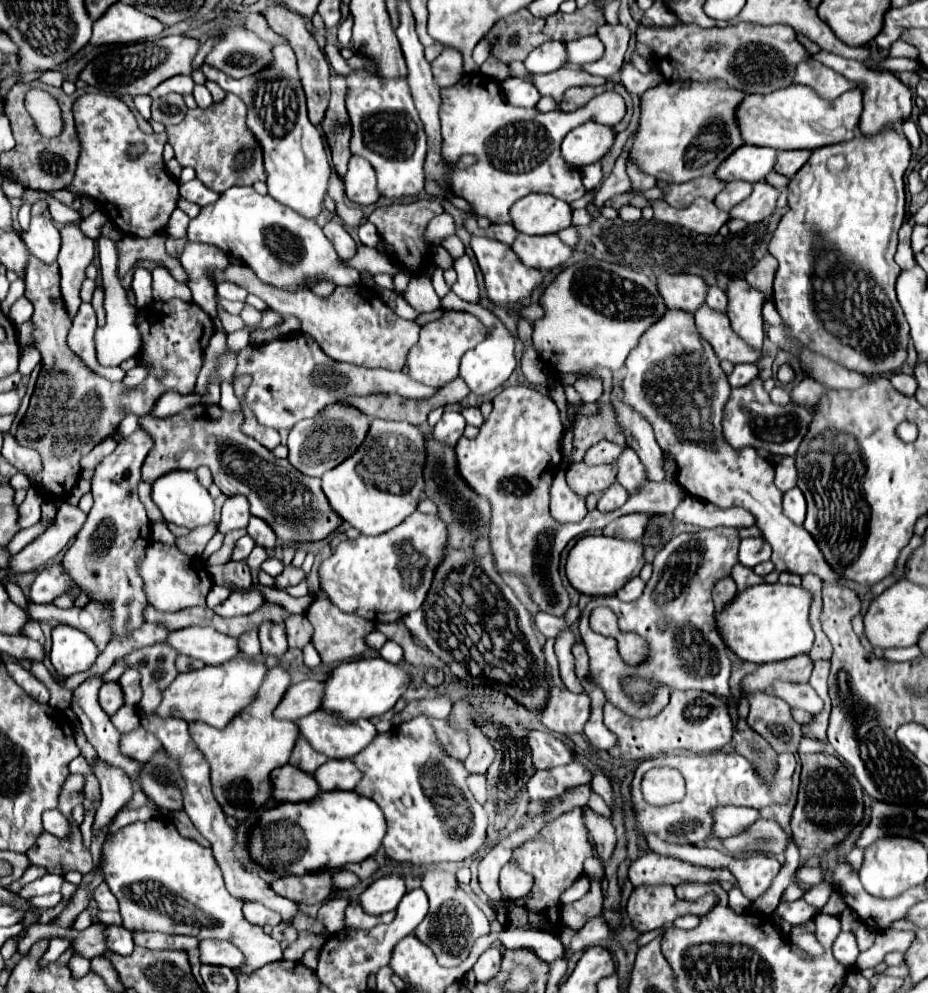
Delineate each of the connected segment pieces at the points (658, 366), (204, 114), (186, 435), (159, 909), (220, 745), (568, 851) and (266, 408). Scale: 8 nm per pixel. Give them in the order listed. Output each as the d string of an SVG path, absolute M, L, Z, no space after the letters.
M666 311L666 317L652 325L650 331L642 335L642 341L630 353L624 363L626 375L618 379L618 387L622 389L624 403L638 411L654 429L658 445L672 453L678 463L678 483L688 491L688 495L704 499L712 505L722 509L726 507L742 507L756 517L756 527L762 531L762 537L772 547L772 563L776 571L790 571L790 573L814 573L824 583L836 583L840 577L826 565L814 537L806 533L802 525L794 525L782 513L782 491L774 485L774 465L762 459L752 447L744 447L740 451L732 449L722 433L722 415L724 407L730 399L730 385L726 373L720 369L720 361L714 355L710 343L700 337L694 327L694 315L682 311Z
M226 93L224 101L212 103L208 109L200 109L200 107L188 109L182 123L166 127L168 143L174 147L176 161L182 167L194 167L196 177L216 193L224 193L232 185L254 185L256 181L266 181L264 163L262 163L264 161L262 147L260 147L258 139L254 137L254 133L246 125L246 111L248 109L246 109L246 105L244 105L244 101L240 97L236 97L234 93Z
M202 403L168 419L154 419L150 415L142 417L138 425L154 441L154 447L142 465L142 479L152 483L170 471L194 471L200 465L206 465L212 471L218 489L226 497L244 495L250 503L250 513L264 519L284 545L328 537L342 519L330 509L326 495L320 489L320 479L298 473L298 469L290 467L288 459L274 457L272 451L244 435L240 429L242 421L242 411L230 413L220 405L208 407Z
M168 817L150 819L146 823L134 823L126 829L120 829L108 843L102 845L102 871L106 873L106 883L112 895L120 901L120 915L128 931L160 931L168 935L192 935L198 937L198 941L230 941L238 945L242 953L246 953L246 965L242 965L242 969L234 969L234 973L252 973L266 963L282 959L280 943L266 935L262 927L248 923L242 915L244 901L230 895L230 891L224 887L224 879L212 857L212 851L192 839L182 837L176 831L174 821L170 821Z
M274 667L262 683L254 705L242 711L242 715L234 717L234 721L230 721L224 729L214 729L200 721L190 723L190 735L212 767L212 791L226 817L246 821L254 811L260 811L260 807L266 807L266 803L272 799L274 787L270 773L272 769L288 763L300 735L294 721L278 721L272 713L290 685L292 675L284 667Z
M574 807L566 813L562 813L558 819L548 821L540 833L518 847L512 849L512 859L520 869L526 873L534 875L534 889L532 893L524 899L524 907L520 901L520 907L513 907L513 901L508 904L508 919L512 927L528 927L528 929L540 929L540 931L552 931L560 923L560 905L558 897L564 889L568 889L580 875L582 875L582 865L586 857L592 855L592 845L588 839L588 829L584 825L582 809Z
M306 333L274 341L270 345L254 347L248 345L238 353L236 375L250 373L254 377L246 403L256 413L260 425L276 429L292 429L298 421L314 417L320 409L330 403L344 401L348 395L368 395L368 393L398 393L410 399L428 399L436 395L438 389L412 381L402 371L388 369L362 369L346 363L336 363L318 349L316 341Z

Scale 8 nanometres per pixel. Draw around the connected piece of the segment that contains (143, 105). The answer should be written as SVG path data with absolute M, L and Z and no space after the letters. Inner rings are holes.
M140 95L140 97L134 99L134 105L136 105L138 113L140 113L146 121L150 121L150 103L152 103L152 99L150 99L148 95Z

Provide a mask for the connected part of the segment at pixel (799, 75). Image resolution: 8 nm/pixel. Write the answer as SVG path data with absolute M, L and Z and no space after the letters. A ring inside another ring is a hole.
M806 59L806 61L798 63L792 81L800 83L800 85L808 85L820 97L828 97L828 99L834 99L834 97L838 97L838 95L842 95L844 91L850 91L850 89L864 89L864 85L842 77L834 69L822 65L814 59Z

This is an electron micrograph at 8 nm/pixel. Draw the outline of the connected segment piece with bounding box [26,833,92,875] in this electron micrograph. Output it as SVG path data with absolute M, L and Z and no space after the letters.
M42 833L36 845L26 853L30 865L44 867L48 873L78 871L82 875L92 871L92 863L72 863L72 841L58 841L58 837Z

